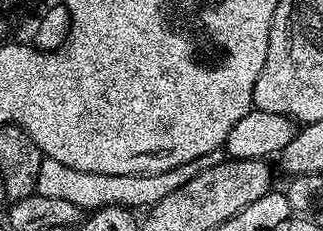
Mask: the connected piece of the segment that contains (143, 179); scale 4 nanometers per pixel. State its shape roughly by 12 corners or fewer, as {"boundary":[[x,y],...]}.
{"boundary":[[199,156],[154,174],[79,172],[42,157],[36,193],[82,212],[148,208],[222,162]]}

